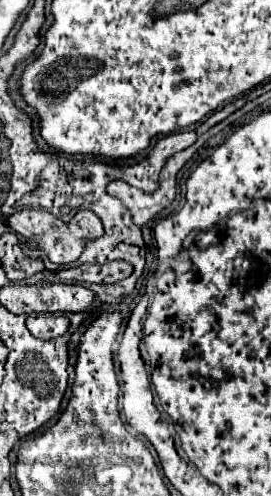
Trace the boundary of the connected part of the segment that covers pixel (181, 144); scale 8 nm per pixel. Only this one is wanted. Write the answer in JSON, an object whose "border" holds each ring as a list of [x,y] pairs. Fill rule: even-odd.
{"border":[[[197,130],[183,131],[179,134],[169,134],[167,136],[161,136],[155,144],[155,148],[147,154],[145,162],[151,160],[151,162],[159,162],[163,164],[169,156],[179,152],[179,150],[184,150],[185,148],[191,146],[198,139],[199,132]]]}

